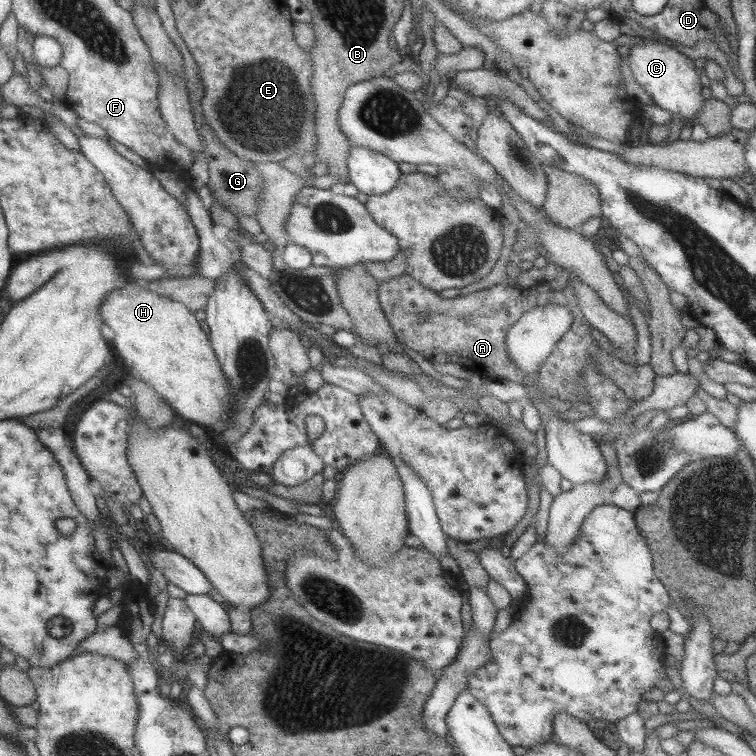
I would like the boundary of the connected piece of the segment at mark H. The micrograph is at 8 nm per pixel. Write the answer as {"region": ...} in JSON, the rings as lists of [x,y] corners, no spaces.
{"region":[[[129,281],[119,289],[109,292],[99,306],[104,325],[114,331],[111,342],[114,351],[120,355],[128,370],[161,394],[166,402],[185,419],[194,422],[202,431],[208,429],[220,432],[231,414],[231,394],[227,378],[220,368],[217,356],[212,348],[209,334],[200,327],[197,314],[180,301],[156,294],[134,281]]]}

